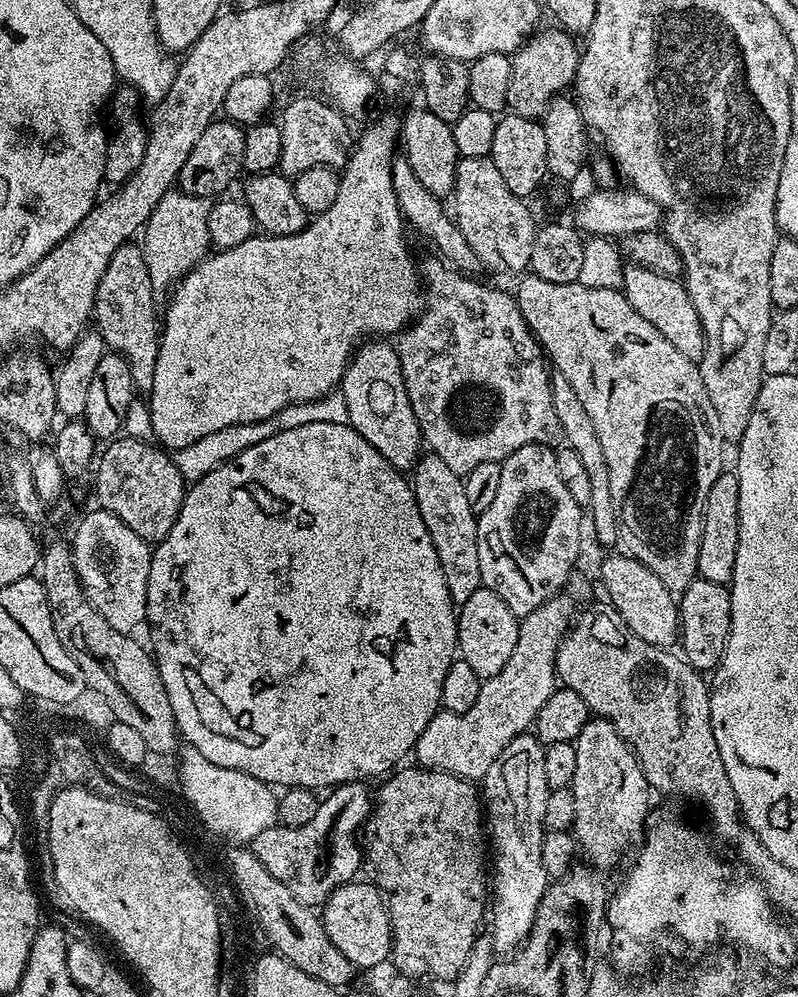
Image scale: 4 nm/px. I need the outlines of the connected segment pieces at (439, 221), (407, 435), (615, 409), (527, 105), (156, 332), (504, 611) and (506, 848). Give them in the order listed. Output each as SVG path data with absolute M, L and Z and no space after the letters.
M403 154L397 155L392 161L392 181L394 182L394 198L399 204L399 210L407 225L411 229L412 227L416 229L424 237L430 238L439 251L437 253L452 267L459 269L465 275L481 275L484 270L481 259L463 237L462 232L458 230L451 215L446 214L442 206L443 201L434 194L430 194L430 190L426 190L422 182L418 182L414 170L410 170L410 162Z
M372 338L361 343L352 353L348 369L340 379L338 388L346 402L348 423L352 425L352 428L358 434L362 434L362 438L366 438L366 442L370 442L370 446L374 446L374 450L378 450L378 454L382 454L382 458L389 460L396 468L408 470L422 455L422 437L418 418L414 414L414 410L410 406L410 398L406 394L400 359L395 347L388 343L389 341L384 338Z
M533 274L521 275L519 280L514 295L522 318L540 341L555 371L566 374L570 386L574 386L574 394L578 394L582 406L590 413L598 442L602 442L622 544L624 540L630 555L658 574L666 590L683 594L690 582L697 579L706 494L710 494L710 486L714 486L726 468L726 441L714 402L710 402L710 394L706 394L699 363L670 346L670 342L630 306L623 291L592 289L579 282L566 285L546 282Z
M551 26L543 32L537 30L511 53L510 59L512 62L512 69L510 70L510 90L508 91L507 107L511 109L515 115L531 116L533 118L543 117L546 106L554 99L554 97L561 95L565 91L564 87L571 85L576 78L576 68L580 64L581 49L576 48L576 44L571 35L565 32L559 26Z
M129 242L118 246L118 250L114 250L114 258L110 258L110 266L106 266L106 272L102 274L102 282L98 282L98 290L96 291L96 306L94 309L94 326L97 331L100 331L105 345L113 353L124 356L126 362L129 364L130 377L133 379L133 386L137 393L148 394L151 393L154 386L154 370L156 369L156 359L158 358L158 350L160 349L160 333L162 331L161 321L158 319L158 312L156 316L156 300L158 300L157 293L152 291L152 283L150 282L150 270L146 266L146 258L144 257L143 247L139 243Z
M481 586L474 590L472 597L466 598L464 604L459 605L456 618L458 656L466 662L466 666L474 669L474 674L478 674L482 682L498 674L502 666L510 662L510 654L514 654L514 646L518 646L519 633L520 620L512 613L510 606L494 594L494 590Z
M531 733L516 736L490 766L480 790L486 815L494 870L490 884L490 924L493 951L510 954L519 949L533 926L534 914L550 883L541 860L546 800L551 788L546 782L545 745Z

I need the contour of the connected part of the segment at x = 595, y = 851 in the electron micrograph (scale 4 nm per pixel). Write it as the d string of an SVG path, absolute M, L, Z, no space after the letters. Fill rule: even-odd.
M590 718L574 743L578 763L570 787L576 811L576 843L579 851L588 855L587 863L593 869L612 868L623 858L628 843L645 831L650 789L631 746L609 720Z

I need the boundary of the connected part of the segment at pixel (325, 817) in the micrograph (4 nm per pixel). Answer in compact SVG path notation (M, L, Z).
M360 782L333 787L321 799L318 814L314 814L314 819L306 822L306 826L273 826L251 840L250 850L258 862L262 862L262 866L266 866L266 870L270 870L298 902L309 906L323 905L334 889L357 879L356 871L362 868L362 844L358 833L374 803L364 787Z

